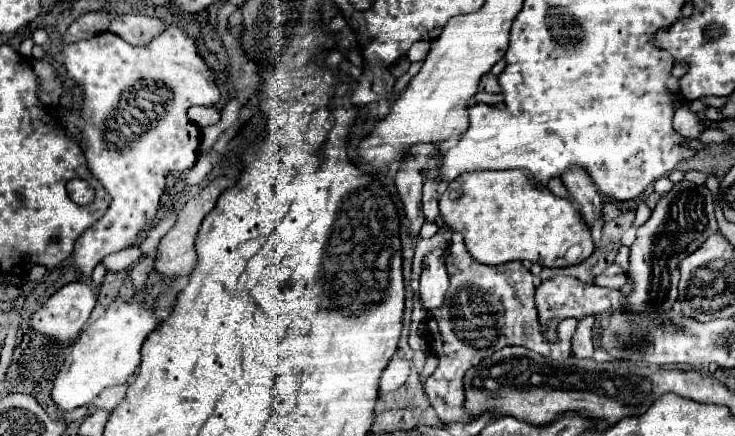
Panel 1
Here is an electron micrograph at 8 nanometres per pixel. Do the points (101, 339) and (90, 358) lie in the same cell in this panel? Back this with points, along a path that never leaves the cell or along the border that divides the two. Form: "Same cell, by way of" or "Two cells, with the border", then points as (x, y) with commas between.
Same cell, by way of (91, 348)

